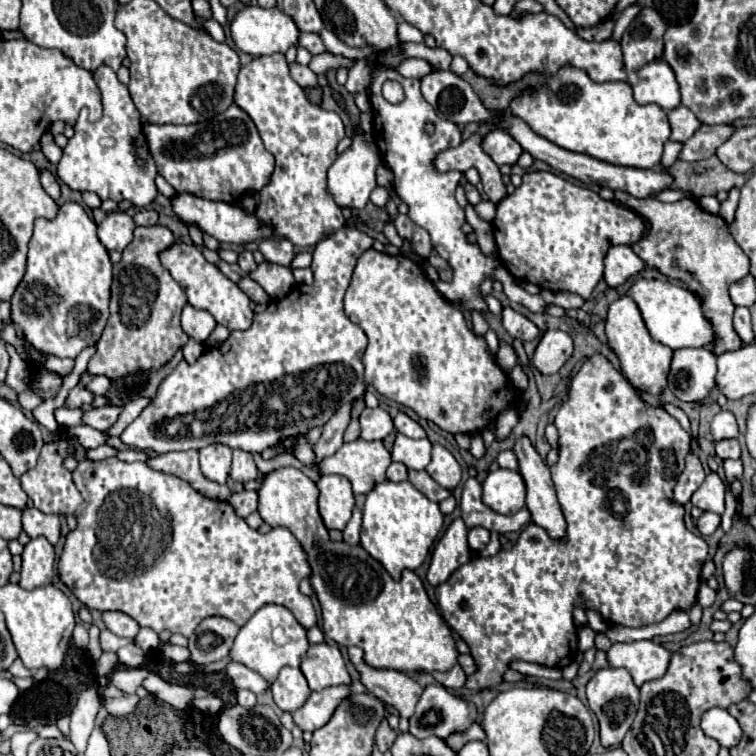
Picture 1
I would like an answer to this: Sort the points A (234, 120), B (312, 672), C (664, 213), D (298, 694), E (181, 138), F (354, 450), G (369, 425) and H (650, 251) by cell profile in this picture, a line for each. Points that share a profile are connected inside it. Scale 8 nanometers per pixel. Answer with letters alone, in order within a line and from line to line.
A E
B
C H
D
F
G

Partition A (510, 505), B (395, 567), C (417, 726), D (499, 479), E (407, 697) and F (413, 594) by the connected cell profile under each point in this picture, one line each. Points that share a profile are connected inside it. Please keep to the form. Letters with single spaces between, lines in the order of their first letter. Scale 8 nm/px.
A D
B
C
E
F

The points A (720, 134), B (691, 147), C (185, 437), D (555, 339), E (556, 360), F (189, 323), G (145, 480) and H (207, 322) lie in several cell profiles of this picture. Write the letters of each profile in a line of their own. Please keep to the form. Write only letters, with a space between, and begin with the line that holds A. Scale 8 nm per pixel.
A B
C
D E
F H
G

